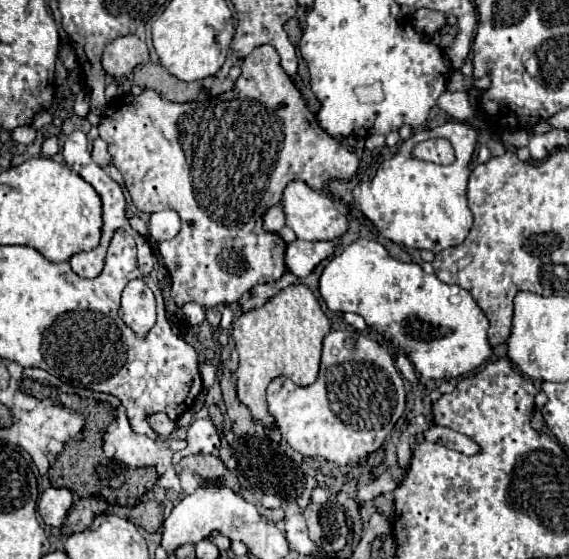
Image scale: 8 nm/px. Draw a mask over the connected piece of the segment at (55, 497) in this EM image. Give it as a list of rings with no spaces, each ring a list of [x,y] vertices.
[[[48,487],[38,501],[38,513],[42,517],[42,521],[50,527],[62,529],[68,511],[72,507],[72,493],[68,489],[56,489],[56,487]]]

